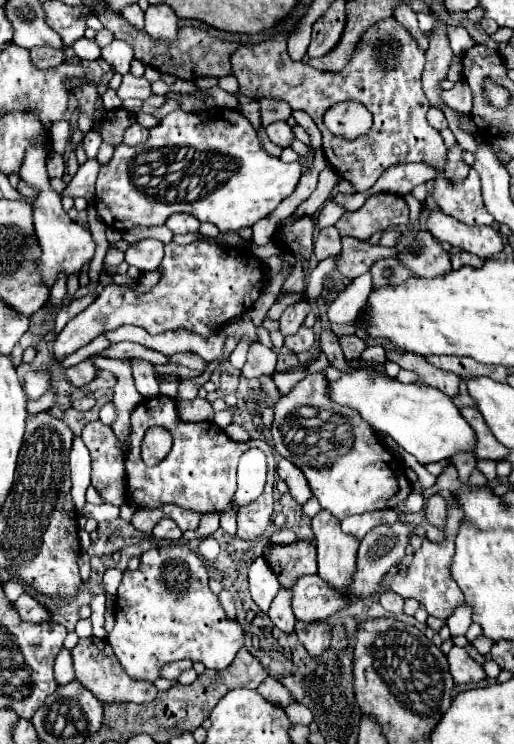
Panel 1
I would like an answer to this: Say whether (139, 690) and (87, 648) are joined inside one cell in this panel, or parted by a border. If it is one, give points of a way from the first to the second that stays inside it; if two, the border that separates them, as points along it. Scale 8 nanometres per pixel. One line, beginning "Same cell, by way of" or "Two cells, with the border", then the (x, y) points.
Same cell, by way of (121, 693), (90, 665)

